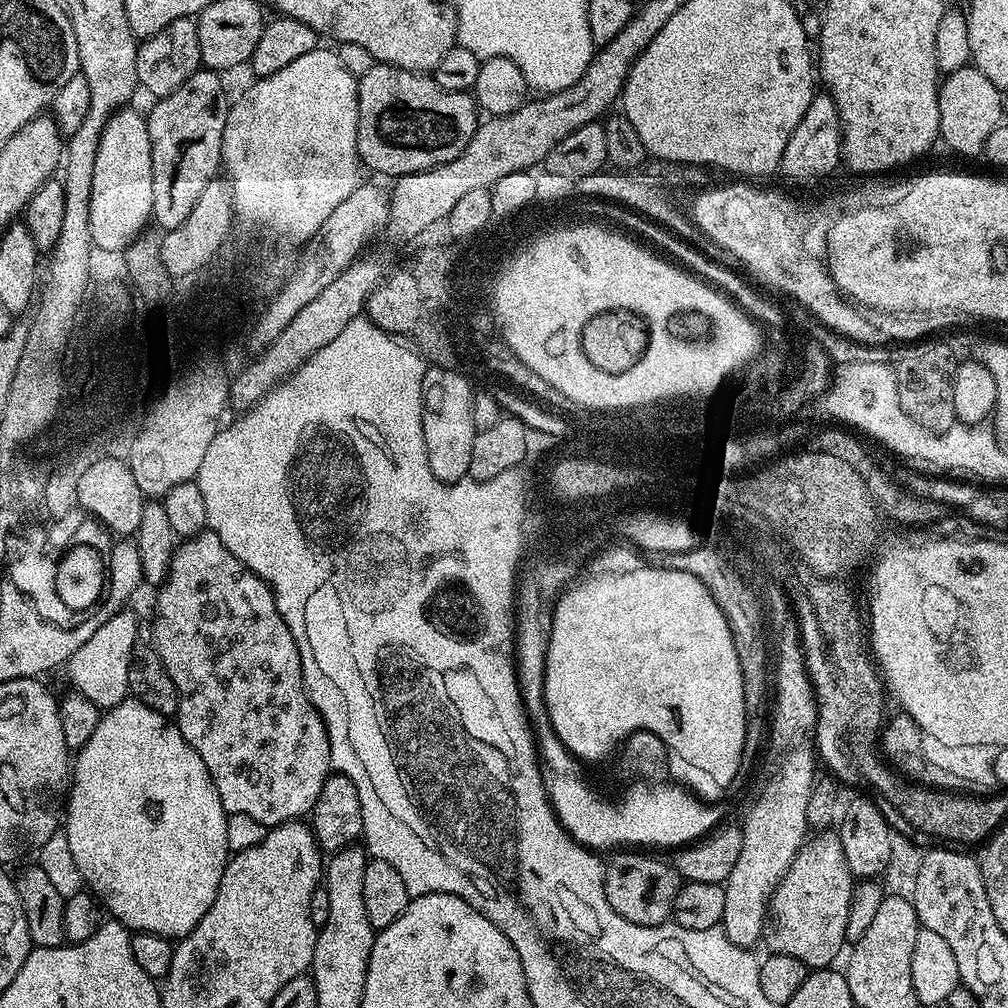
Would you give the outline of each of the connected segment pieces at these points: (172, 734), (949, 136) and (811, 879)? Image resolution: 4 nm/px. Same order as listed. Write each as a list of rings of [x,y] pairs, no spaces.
[[[125,698],[101,715],[94,734],[90,734],[90,742],[86,742],[86,746],[75,753],[74,767],[70,772],[70,791],[66,796],[66,811],[62,816],[62,832],[69,840],[70,853],[81,872],[83,883],[103,905],[109,917],[119,920],[133,933],[153,932],[159,936],[179,938],[194,930],[194,926],[202,922],[202,914],[206,914],[206,910],[210,910],[210,906],[216,901],[224,867],[230,859],[230,849],[226,842],[228,817],[229,813],[225,812],[222,798],[218,798],[218,790],[210,778],[210,770],[206,770],[206,762],[202,762],[194,746],[190,746],[190,742],[182,738],[180,727],[169,717],[158,714],[158,710],[150,710],[150,706],[142,702]]]
[[[969,66],[966,68],[959,68],[954,72],[949,72],[940,81],[940,93],[938,94],[938,110],[940,111],[940,135],[939,139],[944,140],[944,144],[952,152],[957,152],[960,156],[980,156],[983,153],[984,147],[986,146],[987,138],[990,134],[993,134],[996,127],[1002,124],[1005,119],[1004,116],[1004,100],[1002,97],[1001,89],[994,86],[994,82],[990,82],[990,78],[986,78],[986,74],[982,74],[982,70],[978,70],[975,66]]]
[[[824,830],[816,837],[813,835],[797,851],[796,857],[790,862],[786,874],[776,886],[768,906],[770,931],[766,936],[773,953],[781,952],[787,956],[798,958],[809,970],[826,968],[835,965],[836,955],[846,948],[846,918],[850,914],[850,898],[854,877],[846,862],[846,854],[842,850],[839,835],[832,830]]]

